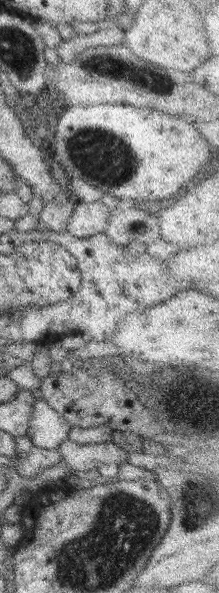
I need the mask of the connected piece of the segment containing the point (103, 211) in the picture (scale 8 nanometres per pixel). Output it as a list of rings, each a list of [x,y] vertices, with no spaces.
[[[99,200],[89,203],[77,202],[70,214],[65,232],[75,238],[103,233],[109,213],[110,209]]]

